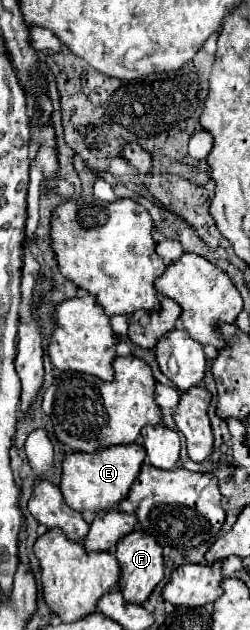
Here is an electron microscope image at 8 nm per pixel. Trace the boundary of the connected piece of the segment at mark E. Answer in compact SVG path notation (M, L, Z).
M138 444L110 446L110 450L86 454L70 452L62 460L62 482L60 492L70 508L76 512L102 512L116 508L128 494L132 482L136 480L140 466L146 458L146 450Z

